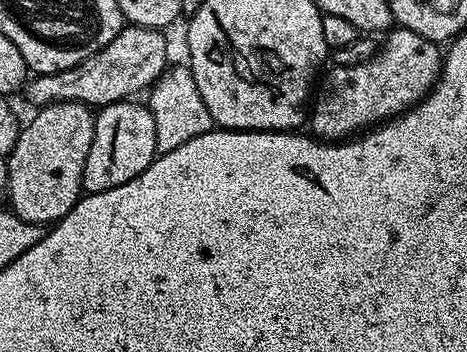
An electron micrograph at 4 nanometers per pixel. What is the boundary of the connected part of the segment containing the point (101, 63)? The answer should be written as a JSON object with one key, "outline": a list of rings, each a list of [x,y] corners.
{"outline":[[[125,24],[118,35],[114,35],[114,39],[106,43],[106,47],[102,47],[82,63],[63,69],[60,73],[33,76],[26,85],[28,101],[32,107],[51,105],[53,101],[80,101],[89,107],[103,107],[116,101],[135,98],[140,95],[136,93],[143,94],[155,85],[164,70],[169,68],[168,41],[164,36],[158,29]]]}

